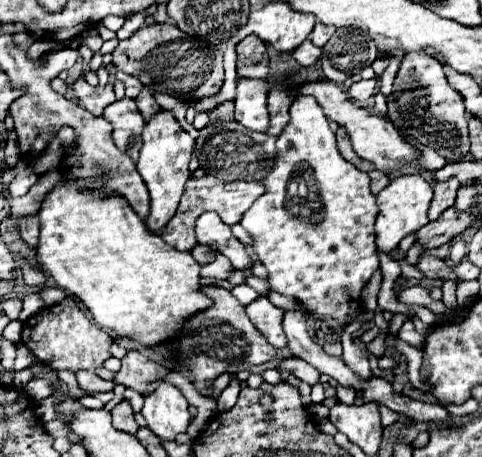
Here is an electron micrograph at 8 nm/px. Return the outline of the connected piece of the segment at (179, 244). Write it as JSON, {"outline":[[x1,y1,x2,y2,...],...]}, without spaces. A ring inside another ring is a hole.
{"outline":[[204,175,201,179,191,177,185,185,185,193,181,197,179,209,175,217,161,231,161,237,165,243,173,245,179,251,191,251,197,245,195,221,201,213,215,211,223,219,223,223,235,225,241,221,243,213,253,205,253,201,261,197,261,193,265,193,265,187,261,185,261,181,223,181,223,179,215,179,213,175]]}

